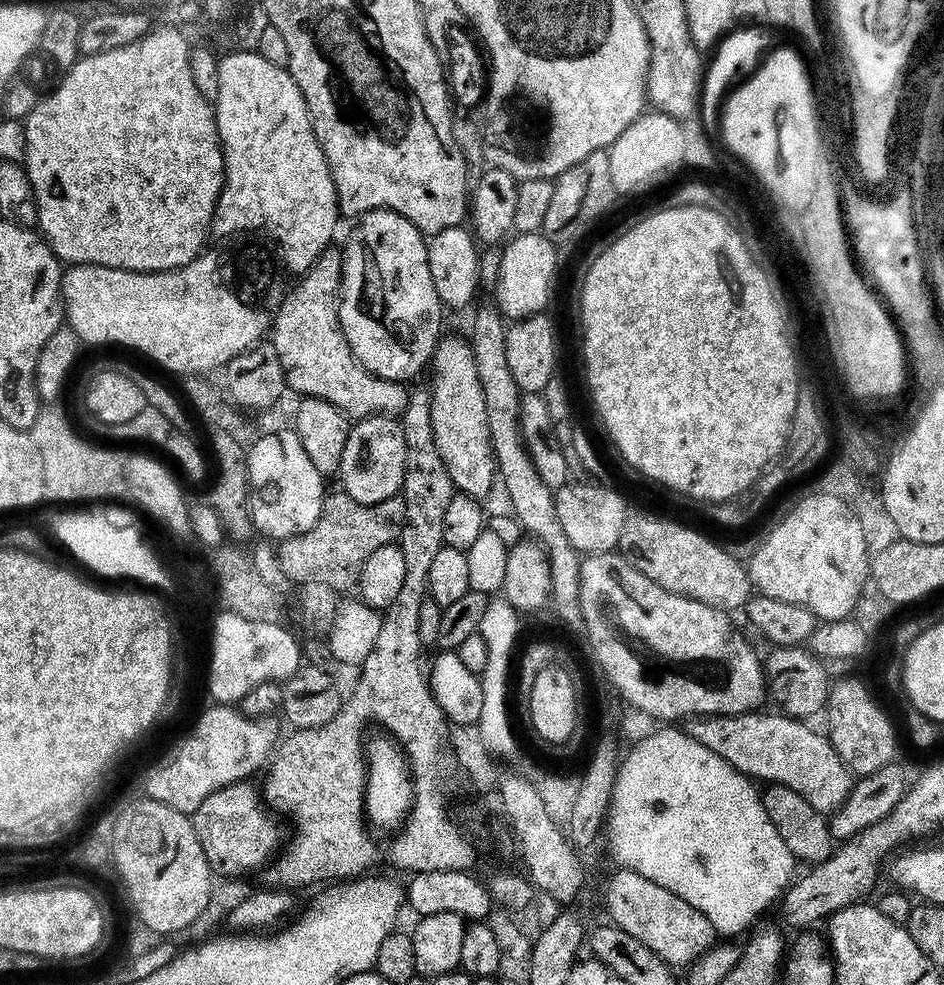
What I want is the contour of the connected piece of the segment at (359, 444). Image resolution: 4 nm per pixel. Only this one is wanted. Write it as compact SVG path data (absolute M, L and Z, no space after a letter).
M392 414L357 419L348 429L346 450L342 450L342 466L338 473L339 487L354 502L373 504L401 495L406 474L406 438L399 419Z

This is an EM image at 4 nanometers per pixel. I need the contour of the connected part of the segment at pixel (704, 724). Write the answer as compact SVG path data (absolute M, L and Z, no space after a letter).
M779 711L743 712L733 716L697 716L689 719L686 731L694 742L702 742L706 750L714 750L718 758L730 762L753 781L790 786L814 810L825 814L837 812L846 802L854 783L850 769L844 765L842 758L834 750L823 731L815 732L811 723L786 716Z

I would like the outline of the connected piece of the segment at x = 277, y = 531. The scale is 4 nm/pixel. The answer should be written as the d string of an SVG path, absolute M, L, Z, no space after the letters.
M288 427L281 432L257 435L247 449L246 457L253 529L272 542L310 530L310 526L318 522L324 505L326 480L314 467L314 462L310 462L296 431Z

